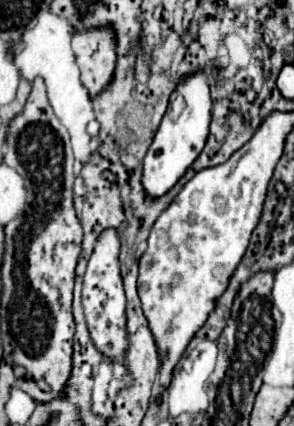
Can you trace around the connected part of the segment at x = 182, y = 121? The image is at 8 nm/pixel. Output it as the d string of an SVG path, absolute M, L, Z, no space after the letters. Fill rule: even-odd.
M198 70L192 74L184 74L180 82L176 84L174 92L170 94L168 110L158 126L158 132L152 140L152 146L148 148L148 154L144 158L144 190L152 194L152 198L158 198L160 194L166 194L178 178L190 168L190 164L198 158L200 150L204 148L204 142L208 138L208 124L210 124L210 84L208 84L208 72Z

